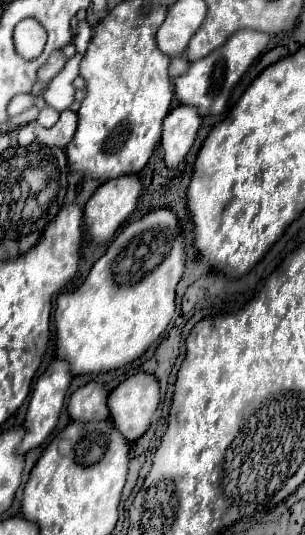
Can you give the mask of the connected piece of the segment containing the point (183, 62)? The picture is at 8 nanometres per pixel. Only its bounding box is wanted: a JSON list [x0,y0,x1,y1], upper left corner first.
[170,55,188,79]

